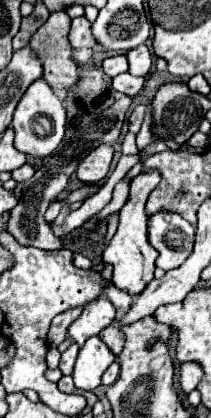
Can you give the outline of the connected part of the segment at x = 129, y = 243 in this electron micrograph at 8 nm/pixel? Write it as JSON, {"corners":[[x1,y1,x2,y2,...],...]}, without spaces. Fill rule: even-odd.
{"corners":[[149,169,145,173,139,173,131,181,129,189,129,199,119,211,119,227,115,237,111,239,109,247,103,251,103,261,113,265,113,285,117,289,129,291,131,295,137,295,143,291,151,281,153,281,153,271,155,271,155,259,157,251,149,245,147,241,147,213,145,213,145,201,149,193,161,183,161,173,157,169]]}

